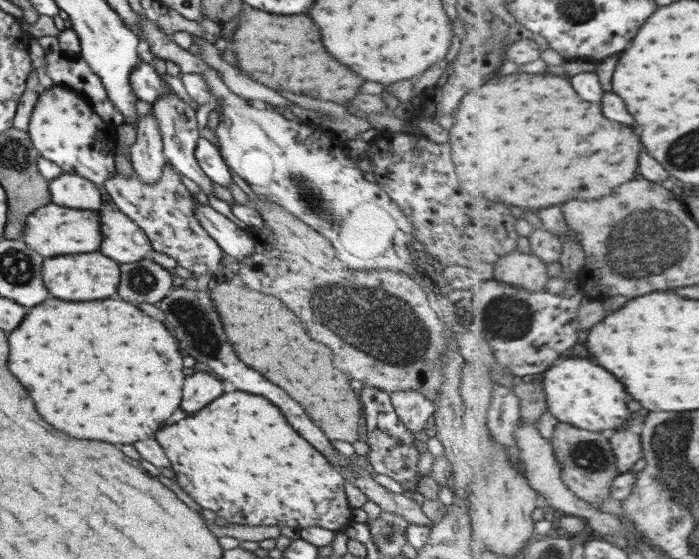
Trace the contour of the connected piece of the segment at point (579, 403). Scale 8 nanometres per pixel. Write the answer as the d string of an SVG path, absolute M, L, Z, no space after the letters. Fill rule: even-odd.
M559 358L544 373L544 385L550 411L561 422L581 429L604 432L610 438L620 429L630 427L632 410L626 402L626 386L610 370L594 364L588 358Z

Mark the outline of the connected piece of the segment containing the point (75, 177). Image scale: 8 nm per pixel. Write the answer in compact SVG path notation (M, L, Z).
M62 173L49 181L52 203L71 209L98 211L105 204L100 190L92 181L78 173Z

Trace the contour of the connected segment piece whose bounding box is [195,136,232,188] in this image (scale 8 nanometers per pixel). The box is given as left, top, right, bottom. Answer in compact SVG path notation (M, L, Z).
M200 136L197 141L195 157L200 168L206 173L206 176L211 178L212 182L228 188L228 185L232 182L229 166L222 158L220 150L212 142Z

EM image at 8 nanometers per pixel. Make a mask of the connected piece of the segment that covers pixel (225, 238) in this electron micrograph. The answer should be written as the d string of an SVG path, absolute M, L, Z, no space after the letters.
M194 195L192 199L196 201L196 219L226 254L232 258L248 258L254 254L254 239L246 230L210 205L199 202Z

